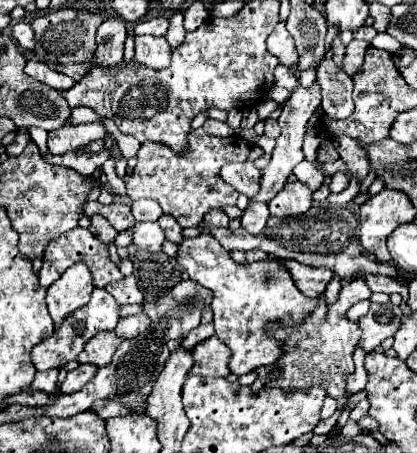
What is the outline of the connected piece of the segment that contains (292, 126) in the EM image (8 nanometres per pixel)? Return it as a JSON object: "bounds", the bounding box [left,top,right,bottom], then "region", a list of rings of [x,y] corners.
{"bounds":[251,83,321,203],"region":[[[313,83],[311,87],[297,87],[291,91],[291,97],[287,99],[287,103],[283,105],[283,111],[281,111],[281,117],[279,117],[279,127],[281,127],[281,135],[277,137],[277,145],[271,153],[271,163],[261,171],[261,189],[259,193],[251,199],[251,201],[261,201],[261,203],[269,203],[287,183],[287,177],[291,175],[293,167],[297,163],[303,161],[303,151],[301,151],[301,145],[303,145],[303,137],[305,137],[305,125],[307,121],[311,119],[313,111],[321,107],[321,87],[317,83]]]}

